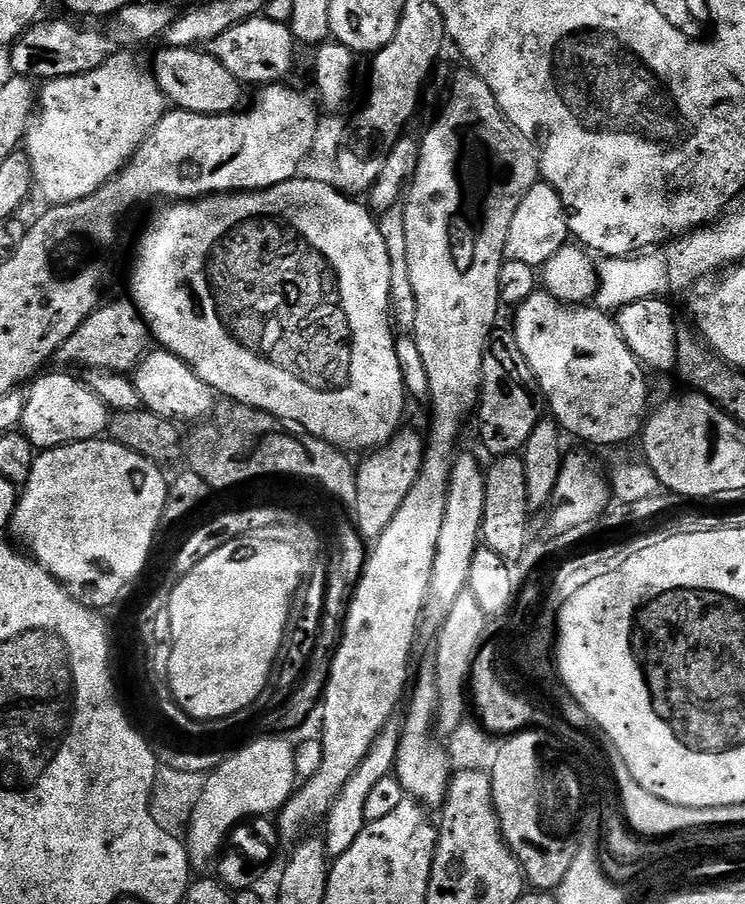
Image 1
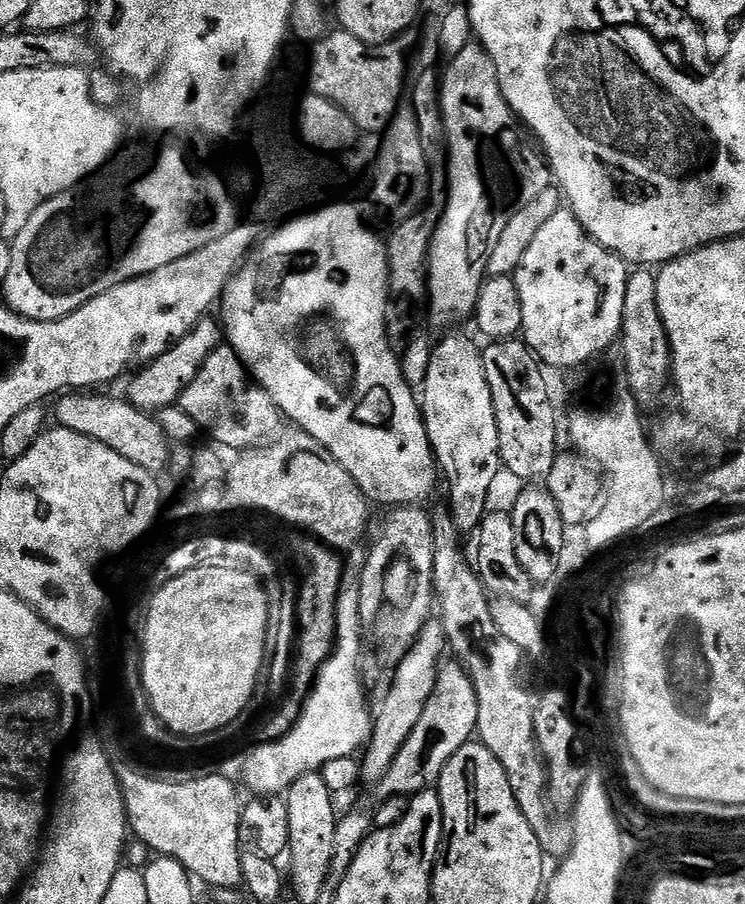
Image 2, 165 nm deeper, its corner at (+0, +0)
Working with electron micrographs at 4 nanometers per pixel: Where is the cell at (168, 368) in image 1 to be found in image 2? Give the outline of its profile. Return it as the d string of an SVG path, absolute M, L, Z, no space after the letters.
M231 346L213 350L198 370L194 382L186 386L178 401L180 408L194 418L194 422L221 449L247 450L263 445L281 431L282 413L270 394L252 379L240 355Z

